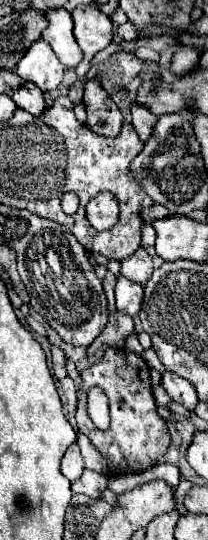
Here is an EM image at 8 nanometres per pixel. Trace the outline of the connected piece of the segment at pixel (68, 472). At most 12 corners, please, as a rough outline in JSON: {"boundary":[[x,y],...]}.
{"boundary":[[78,443],[68,447],[62,473],[74,483],[84,471]]}

